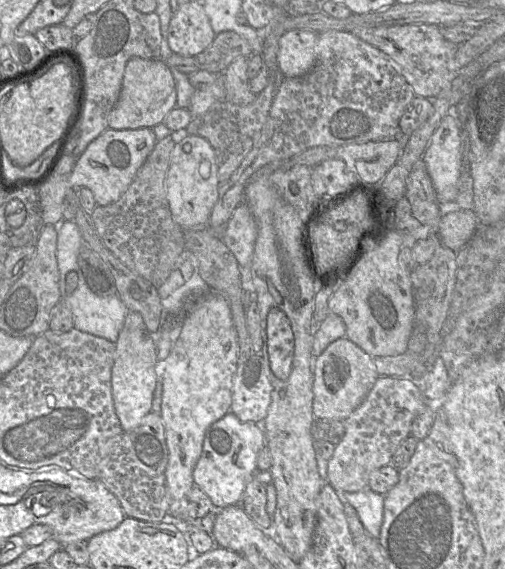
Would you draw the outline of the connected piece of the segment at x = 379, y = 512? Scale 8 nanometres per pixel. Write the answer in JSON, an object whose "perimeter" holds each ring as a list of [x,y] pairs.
{"perimeter":[[[366,488],[359,492],[338,492],[343,503],[352,505],[366,530],[379,539],[384,520],[385,496]]]}

